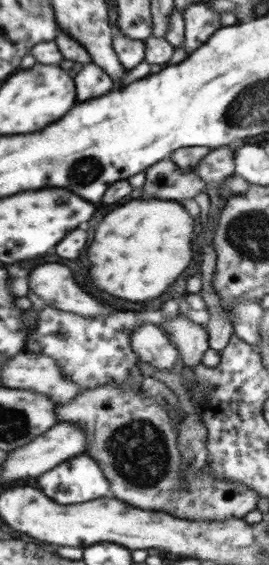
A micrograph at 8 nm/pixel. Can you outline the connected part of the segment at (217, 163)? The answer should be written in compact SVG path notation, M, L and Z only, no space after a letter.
M238 140L230 146L211 149L196 166L197 173L205 182L206 196L209 196L213 213L218 213L219 192L217 188L229 176L235 174L235 150L245 143L247 142Z

